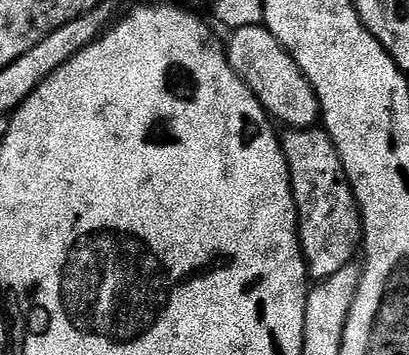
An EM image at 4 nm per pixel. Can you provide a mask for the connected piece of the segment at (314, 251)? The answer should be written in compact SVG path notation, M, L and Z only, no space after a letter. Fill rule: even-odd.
M289 129L287 133L283 135L282 145L300 227L300 247L308 265L309 279L323 280L357 261L364 236L360 206L342 168L338 148L334 148L327 130Z

